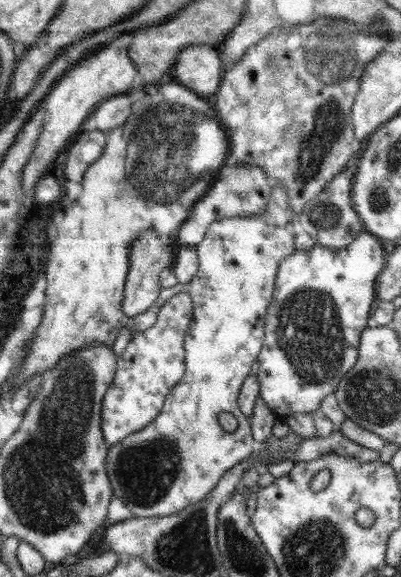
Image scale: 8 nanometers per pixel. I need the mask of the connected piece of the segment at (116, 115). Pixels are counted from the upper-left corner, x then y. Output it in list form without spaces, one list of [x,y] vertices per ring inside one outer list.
[[[128,93],[117,95],[101,102],[91,115],[95,118],[95,127],[104,133],[119,127],[131,114],[131,99]]]

